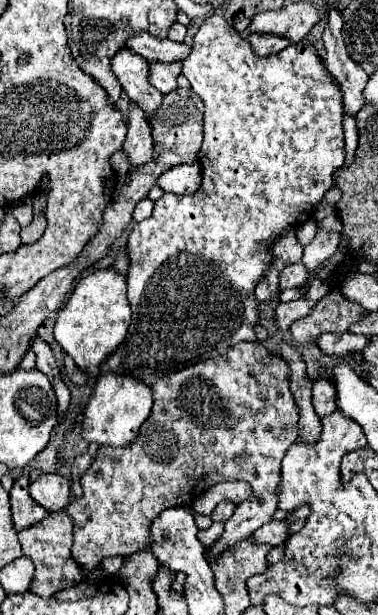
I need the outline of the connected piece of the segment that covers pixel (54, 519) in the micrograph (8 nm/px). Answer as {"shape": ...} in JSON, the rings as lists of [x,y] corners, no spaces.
{"shape":[[[62,510],[52,512],[48,518],[44,518],[44,522],[38,522],[32,528],[20,532],[18,538],[20,538],[24,554],[36,566],[36,574],[34,574],[34,582],[32,582],[30,592],[34,592],[34,594],[38,594],[42,598],[50,598],[54,592],[70,588],[70,586],[74,586],[74,584],[78,584],[82,580],[82,570],[72,560],[72,554],[70,554],[72,520],[68,518],[66,512],[62,512]]]}

